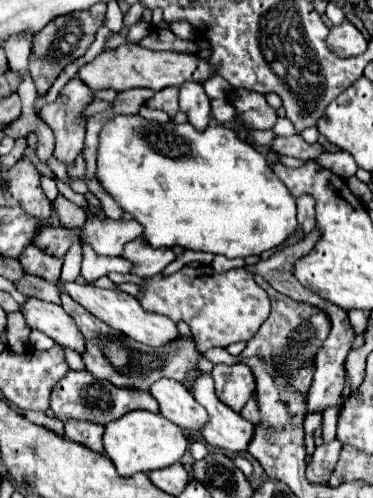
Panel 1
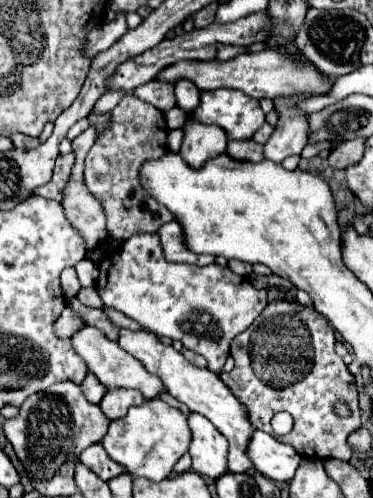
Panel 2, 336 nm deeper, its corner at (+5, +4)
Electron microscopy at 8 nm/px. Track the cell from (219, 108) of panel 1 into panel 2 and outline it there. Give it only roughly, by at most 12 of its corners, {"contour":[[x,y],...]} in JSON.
{"contour":[[187,79],[175,83],[177,105],[191,113],[201,91]]}

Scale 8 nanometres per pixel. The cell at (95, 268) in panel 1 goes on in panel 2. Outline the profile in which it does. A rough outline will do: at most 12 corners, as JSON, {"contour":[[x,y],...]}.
{"contour":[[157,235],[99,263],[107,307],[209,367],[267,305],[229,267],[167,263]]}

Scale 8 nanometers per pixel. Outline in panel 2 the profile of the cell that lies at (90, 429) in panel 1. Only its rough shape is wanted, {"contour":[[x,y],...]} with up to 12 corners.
{"contour":[[101,443],[79,455],[81,463],[103,481],[125,473]]}

